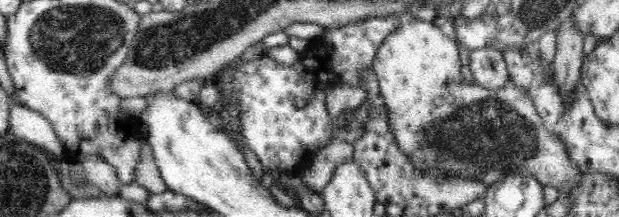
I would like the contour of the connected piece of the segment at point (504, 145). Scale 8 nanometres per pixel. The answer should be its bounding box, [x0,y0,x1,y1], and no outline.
[373,17,582,192]

